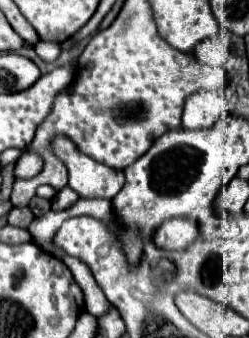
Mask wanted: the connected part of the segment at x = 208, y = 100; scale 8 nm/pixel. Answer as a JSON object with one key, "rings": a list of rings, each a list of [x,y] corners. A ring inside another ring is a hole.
{"rings":[[[225,90],[195,92],[193,94],[193,104],[191,104],[191,98],[187,98],[187,102],[185,102],[183,128],[189,128],[189,130],[209,128],[227,110],[229,110],[229,98],[227,98]]]}

